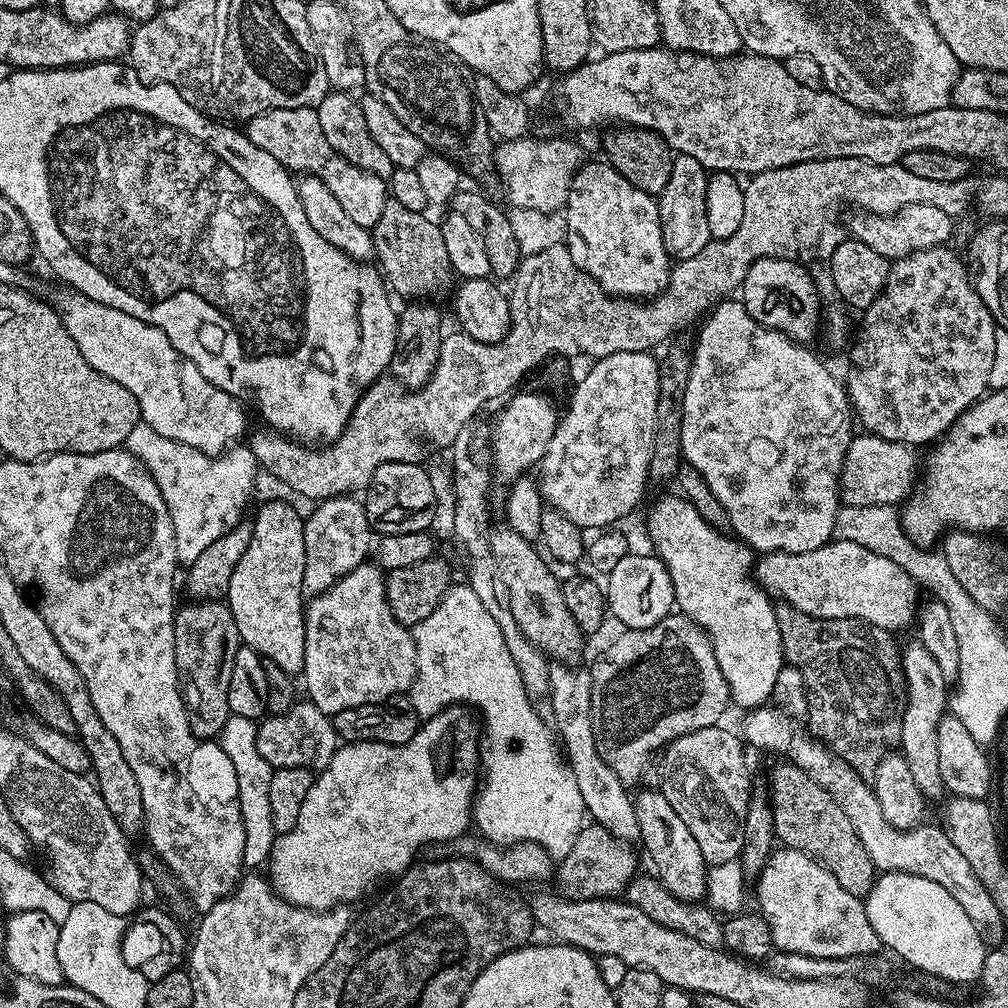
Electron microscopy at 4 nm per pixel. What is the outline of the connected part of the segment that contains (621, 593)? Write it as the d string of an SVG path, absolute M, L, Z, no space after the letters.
M626 555L612 572L606 576L606 608L609 613L616 615L616 620L625 629L645 628L662 622L673 611L676 595L670 582L668 568L660 561L659 556Z

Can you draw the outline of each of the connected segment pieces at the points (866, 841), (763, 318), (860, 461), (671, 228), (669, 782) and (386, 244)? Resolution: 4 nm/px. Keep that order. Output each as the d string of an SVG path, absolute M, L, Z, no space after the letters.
M779 707L753 708L745 716L748 717L744 720L743 739L756 748L777 752L780 758L797 764L803 772L810 774L810 778L814 778L814 782L821 784L834 798L834 802L842 806L846 818L850 818L850 826L854 826L858 838L862 838L862 844L866 846L866 852L870 854L877 873L905 872L938 882L966 910L970 922L974 922L974 930L978 930L985 945L1000 946L1005 943L1006 925L1002 922L1002 914L999 913L994 898L990 898L986 886L978 882L978 874L970 870L970 862L966 862L962 850L958 850L958 846L950 842L943 827L936 825L935 828L931 822L925 822L916 828L899 828L888 822L878 806L875 787L869 781L867 784L864 781L867 779L861 773L854 771L827 744L805 731Z
M762 258L750 266L742 285L746 310L762 326L783 332L797 342L812 342L822 328L822 307L809 269L795 260Z
M871 434L853 435L846 450L844 465L840 467L840 498L847 506L886 506L887 504L903 505L912 495L918 484L916 467L920 460L916 457L917 449L910 444L900 444L896 440L887 440Z
M681 155L673 159L670 182L666 182L666 190L662 190L658 197L662 242L673 261L694 258L694 254L698 254L698 250L702 250L712 239L712 225L706 218L706 194L709 187L710 176L702 162Z
M724 726L703 728L685 736L677 736L662 752L662 763L668 771L663 789L666 802L670 802L678 818L686 822L690 834L694 834L698 847L702 849L702 858L709 866L736 860L743 850L750 791L748 792L748 764L744 761L745 745L737 733L736 736L727 732Z
M389 198L386 202L386 210L382 210L382 218L378 218L378 222L370 229L375 263L387 287L397 297L400 295L408 296L404 298L436 298L432 296L438 295L448 283L449 285L453 283L454 273L450 266L450 258L446 258L446 242L442 242L440 225L435 219L427 220L426 217L424 212L406 210L406 206L398 206L396 200Z

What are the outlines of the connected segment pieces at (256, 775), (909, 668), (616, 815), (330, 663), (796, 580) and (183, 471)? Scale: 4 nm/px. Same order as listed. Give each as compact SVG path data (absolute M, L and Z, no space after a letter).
M229 715L226 726L220 731L218 742L222 750L230 757L234 765L234 774L238 774L238 802L242 814L242 826L246 830L246 846L242 849L245 869L256 870L259 866L267 865L268 855L277 838L274 826L274 814L270 810L270 778L273 768L262 754L258 754L256 745L257 721L241 716Z
M919 642L903 645L900 667L904 669L904 686L906 699L902 714L899 751L908 760L910 774L918 782L918 790L926 798L945 795L946 789L942 780L942 766L938 760L938 742L940 741L940 719L946 715L950 704L950 684L944 679L934 654L926 650Z
M556 662L549 667L549 678L548 678L548 691L550 693L550 701L552 700L552 718L556 722L554 723L555 733L558 735L559 743L562 745L563 753L566 755L566 763L569 768L571 768L574 778L578 782L579 793L582 794L582 800L584 804L584 809L587 812L587 815L595 822L603 826L604 829L610 830L613 837L621 842L634 842L637 841L640 837L640 827L638 826L636 807L631 795L627 794L628 788L621 779L618 778L614 770L610 766L606 765L606 762L603 762L602 756L598 754L596 745L594 745L594 732L593 732L593 720L592 720L592 676L587 669L576 668L580 666L573 666L568 662Z
M375 563L360 564L320 596L307 601L304 614L304 670L307 699L327 716L367 704L379 704L391 696L405 695L416 681L416 647L409 625L398 622L390 610L384 585L385 573Z
M831 539L809 552L766 552L755 561L754 579L769 596L783 602L789 608L797 608L802 614L810 614L819 620L862 620L874 628L885 628L895 633L896 628L904 628L915 621L918 605L921 603L921 585L917 577L911 576L902 566L858 546L858 542Z
M143 422L130 430L123 447L144 465L166 502L174 526L177 565L192 564L206 546L218 542L245 519L244 507L252 496L258 473L251 447L233 446L221 455L207 456L182 442L162 438L158 430Z

